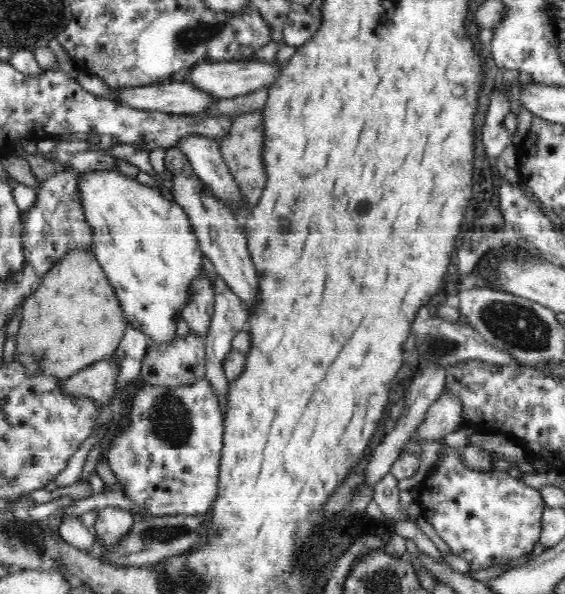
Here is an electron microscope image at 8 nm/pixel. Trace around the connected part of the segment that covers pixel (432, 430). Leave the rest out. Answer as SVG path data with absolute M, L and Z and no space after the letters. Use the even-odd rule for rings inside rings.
M443 391L435 401L414 434L420 443L426 440L438 440L463 426L464 409L458 395Z

